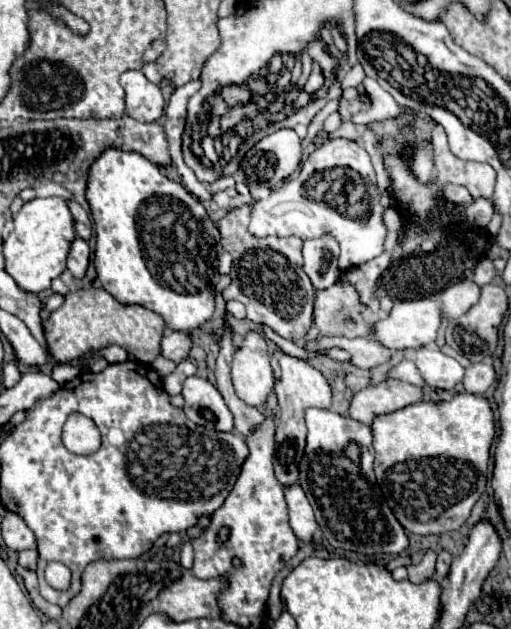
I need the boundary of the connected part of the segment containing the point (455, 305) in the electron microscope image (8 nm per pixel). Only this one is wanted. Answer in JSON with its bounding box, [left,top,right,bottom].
[441,279,479,318]

